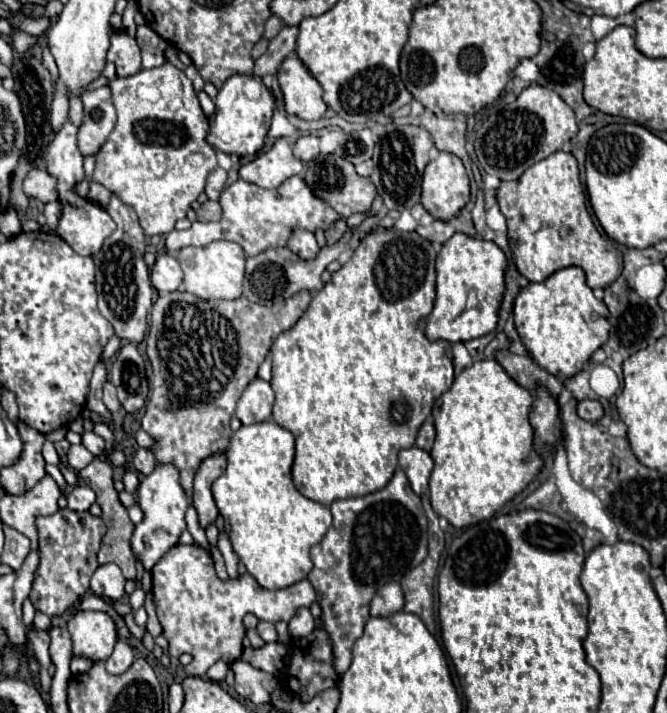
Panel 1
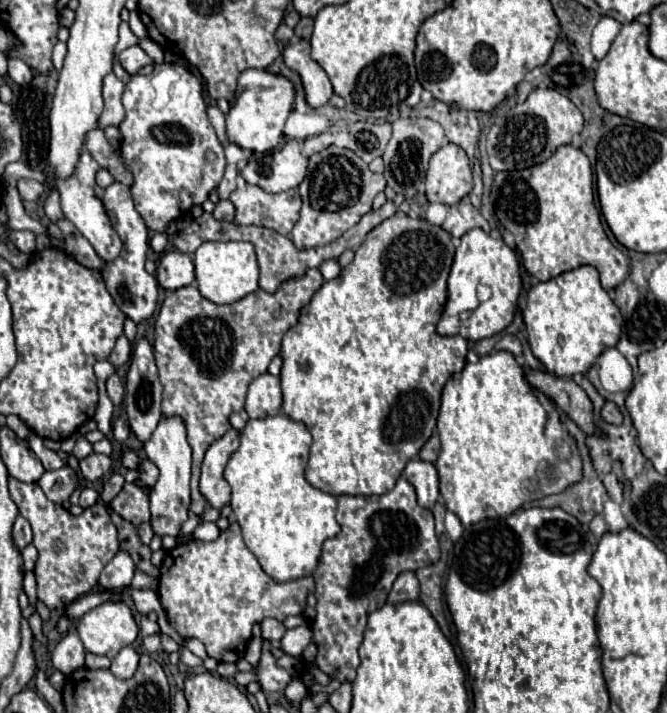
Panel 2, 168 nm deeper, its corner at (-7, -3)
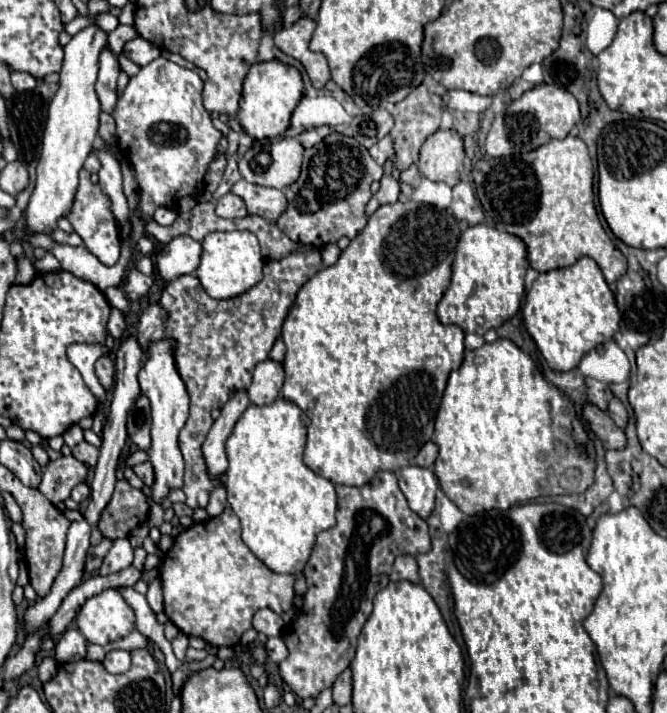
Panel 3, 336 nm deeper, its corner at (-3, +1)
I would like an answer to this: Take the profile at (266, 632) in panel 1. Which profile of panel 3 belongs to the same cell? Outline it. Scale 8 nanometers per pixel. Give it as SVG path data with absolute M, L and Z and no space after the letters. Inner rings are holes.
M259 609L253 615L253 627L259 633L265 633L267 637L279 637L283 633L285 621L281 619L281 615L277 615L271 609Z

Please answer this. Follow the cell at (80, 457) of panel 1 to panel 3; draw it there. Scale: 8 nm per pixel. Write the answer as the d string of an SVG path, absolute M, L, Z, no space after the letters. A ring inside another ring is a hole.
M75 425L75 427L71 427L71 429L63 435L63 439L65 439L65 443L67 443L69 447L75 447L77 443L83 441L83 429L81 429L79 425Z

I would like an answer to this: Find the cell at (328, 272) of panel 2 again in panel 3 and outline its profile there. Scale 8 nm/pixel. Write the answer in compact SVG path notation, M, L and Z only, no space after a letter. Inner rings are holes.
M329 243L329 245L325 245L323 249L321 249L321 255L323 255L323 263L329 267L329 265L333 265L337 259L339 259L339 253L341 253L341 249L335 245L335 243Z

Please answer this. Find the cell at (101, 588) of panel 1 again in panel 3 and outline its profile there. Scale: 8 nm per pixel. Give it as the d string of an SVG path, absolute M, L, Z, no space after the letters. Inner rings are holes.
M115 539L109 553L103 559L103 565L99 569L101 575L117 573L125 567L129 567L133 561L133 547L129 545L129 539Z

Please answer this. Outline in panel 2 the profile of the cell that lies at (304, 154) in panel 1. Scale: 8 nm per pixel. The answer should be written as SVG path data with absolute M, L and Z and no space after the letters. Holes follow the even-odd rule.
M321 133L321 135L315 135L315 137L309 137L303 141L303 155L305 157L311 157L323 149L327 149L329 145L333 145L333 135L331 133Z

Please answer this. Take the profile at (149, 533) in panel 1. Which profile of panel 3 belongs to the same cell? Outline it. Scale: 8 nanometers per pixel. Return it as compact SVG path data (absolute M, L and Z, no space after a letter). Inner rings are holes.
M163 337L159 341L153 341L147 351L145 351L147 359L139 371L139 385L145 397L149 397L151 401L151 449L149 453L149 461L153 463L155 469L155 483L153 483L153 499L157 503L161 503L161 499L165 499L169 495L171 489L183 487L183 455L179 451L179 443L177 443L177 435L183 427L183 423L187 421L189 415L189 395L185 389L183 379L179 377L177 365L175 365L175 339Z

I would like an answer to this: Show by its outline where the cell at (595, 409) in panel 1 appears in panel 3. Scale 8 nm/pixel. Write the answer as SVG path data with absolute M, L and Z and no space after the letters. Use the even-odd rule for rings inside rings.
M611 399L611 403L609 403L609 415L613 417L613 421L615 421L621 429L625 429L625 425L627 425L627 421L629 421L629 415L627 415L627 409L623 407L623 403L621 403L619 399Z

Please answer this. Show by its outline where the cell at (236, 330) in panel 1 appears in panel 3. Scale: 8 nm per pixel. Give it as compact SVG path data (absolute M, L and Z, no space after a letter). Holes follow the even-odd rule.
M313 247L309 251L297 249L277 261L269 261L263 269L265 277L255 287L227 301L209 297L193 273L181 275L165 287L159 301L167 311L165 335L177 341L175 361L191 399L189 419L179 433L179 449L185 459L183 491L187 495L185 503L191 509L207 507L211 491L223 487L221 479L209 477L201 453L201 445L213 425L211 409L225 405L235 391L251 385L251 371L259 361L269 357L297 291L321 269L321 251Z

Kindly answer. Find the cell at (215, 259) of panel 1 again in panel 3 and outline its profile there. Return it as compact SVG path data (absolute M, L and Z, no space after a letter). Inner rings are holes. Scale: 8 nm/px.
M215 231L209 233L203 239L203 255L201 265L197 267L197 277L203 285L203 289L213 299L231 299L247 289L251 289L255 283L263 279L263 257L259 249L259 241L251 231Z

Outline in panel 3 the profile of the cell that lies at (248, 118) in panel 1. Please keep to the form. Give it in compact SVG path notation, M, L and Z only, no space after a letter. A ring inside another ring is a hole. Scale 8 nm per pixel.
M277 59L267 63L255 63L251 65L243 83L241 109L237 119L253 139L281 137L287 131L291 113L295 111L301 97L303 97L303 77L295 67L281 63Z

